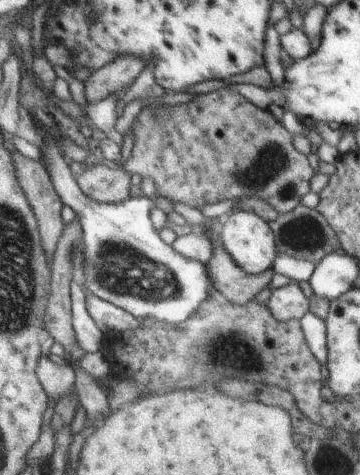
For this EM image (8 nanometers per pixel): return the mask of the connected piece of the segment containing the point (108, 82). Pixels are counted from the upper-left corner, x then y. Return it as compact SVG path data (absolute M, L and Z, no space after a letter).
M128 56L112 62L112 66L94 71L83 83L88 104L103 101L112 95L120 94L130 88L142 74L144 64L138 58Z

